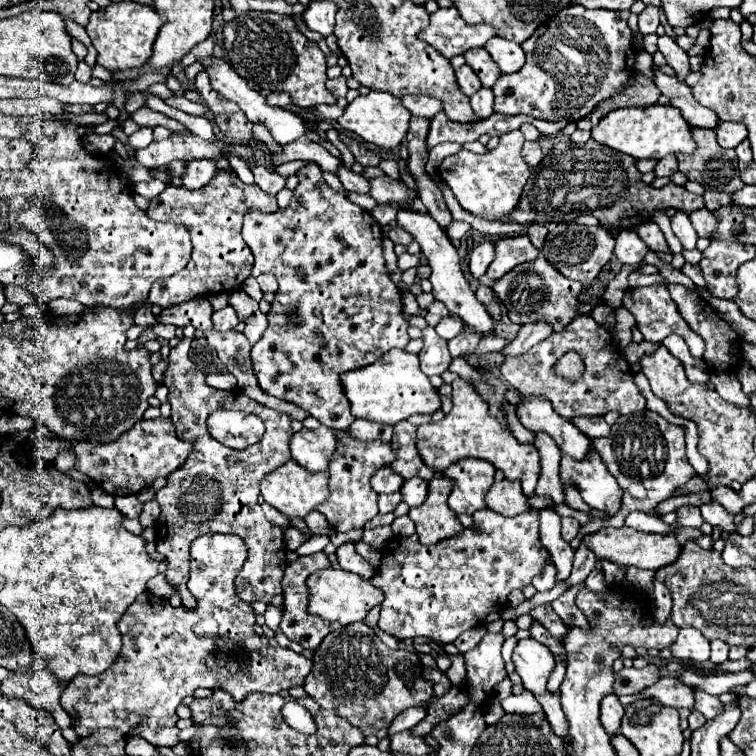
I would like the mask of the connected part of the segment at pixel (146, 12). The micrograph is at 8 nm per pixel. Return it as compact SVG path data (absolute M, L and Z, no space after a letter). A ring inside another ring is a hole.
M120 1L94 11L90 15L90 23L86 31L92 39L92 45L98 51L98 65L106 67L108 71L118 71L118 69L142 67L148 63L152 55L154 39L162 25L164 25L164 17L158 15L154 7L140 5L134 1Z

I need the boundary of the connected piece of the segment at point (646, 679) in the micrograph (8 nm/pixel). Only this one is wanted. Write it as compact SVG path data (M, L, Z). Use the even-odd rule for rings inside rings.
M648 665L644 669L622 669L618 673L614 673L616 681L614 681L614 693L620 695L634 695L640 693L644 687L656 683L658 679L658 667L656 665Z

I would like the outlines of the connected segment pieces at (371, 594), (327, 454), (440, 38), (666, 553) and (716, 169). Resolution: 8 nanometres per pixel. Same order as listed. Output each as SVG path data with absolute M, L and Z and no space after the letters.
M328 567L328 569L312 573L310 579L308 579L308 587L310 587L308 613L320 615L322 619L328 619L328 621L338 621L340 625L364 621L368 611L384 601L384 591L382 589L374 587L370 581L362 579L360 575L344 571L344 569Z
M320 425L318 429L300 429L290 437L292 459L308 471L326 471L328 459L332 459L334 429Z
M456 7L438 9L430 15L430 25L420 33L420 39L436 47L444 57L462 55L468 49L484 47L488 39L492 39L496 33L490 25L478 23L468 25Z
M630 527L622 529L600 529L594 535L584 537L584 543L592 547L598 559L610 559L618 565L636 565L640 569L652 569L658 571L670 563L674 563L682 553L682 543L670 533L670 535L658 535L658 533L642 533L634 531Z
M692 127L698 149L690 155L678 153L678 171L682 171L690 181L700 183L706 191L732 193L744 187L738 173L736 151L728 151L718 145L716 133L708 129Z

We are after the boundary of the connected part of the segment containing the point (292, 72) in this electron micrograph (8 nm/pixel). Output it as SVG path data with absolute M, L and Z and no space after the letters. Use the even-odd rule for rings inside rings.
M248 11L224 27L224 49L236 73L262 91L284 91L292 103L310 109L318 103L336 103L326 89L326 57L314 41L308 41L288 15Z

